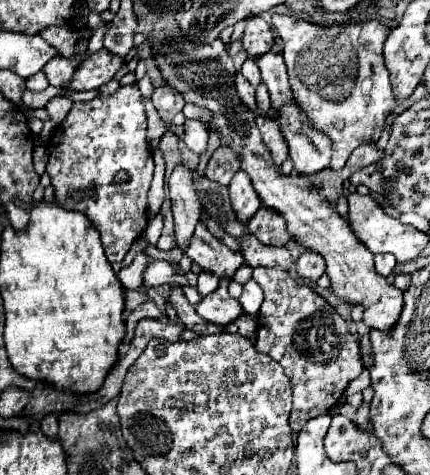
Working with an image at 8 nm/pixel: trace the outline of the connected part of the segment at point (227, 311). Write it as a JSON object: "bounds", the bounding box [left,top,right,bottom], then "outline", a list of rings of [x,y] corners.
{"bounds":[195,279,242,325],"outline":[[[221,279],[216,291],[203,297],[195,306],[200,317],[204,317],[214,325],[228,325],[242,315],[242,305],[238,303],[238,299],[232,299],[228,295],[229,283],[230,279]]]}

